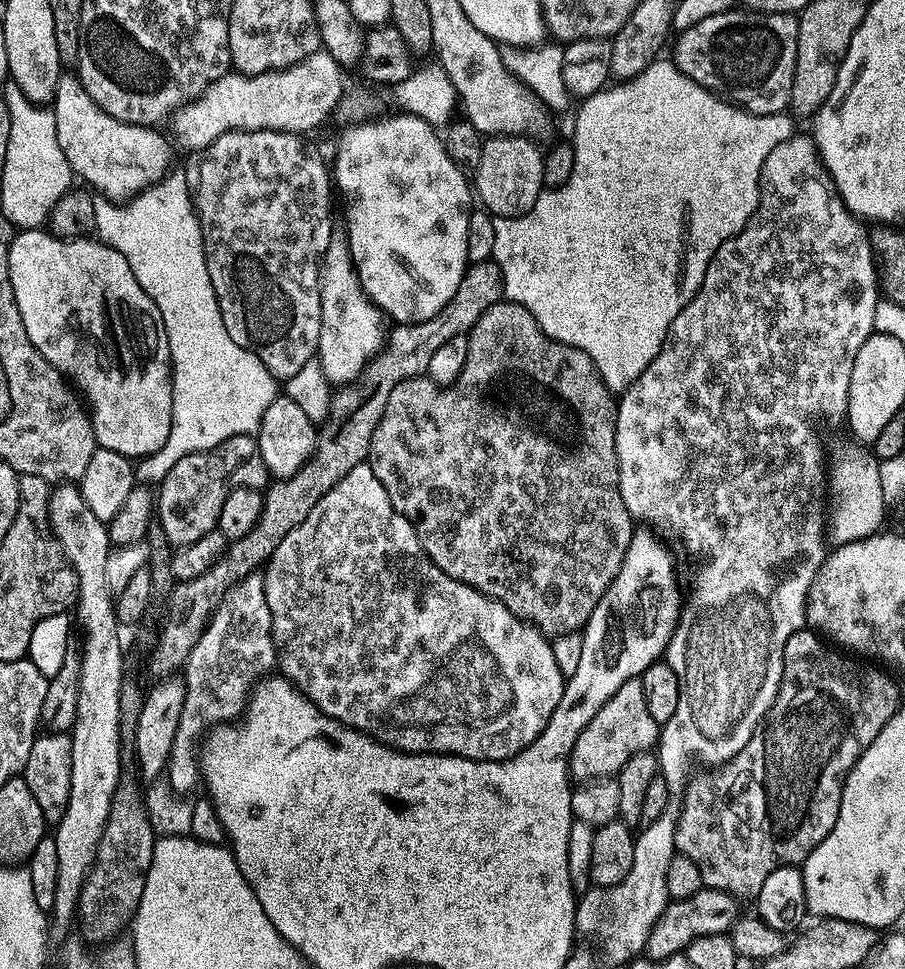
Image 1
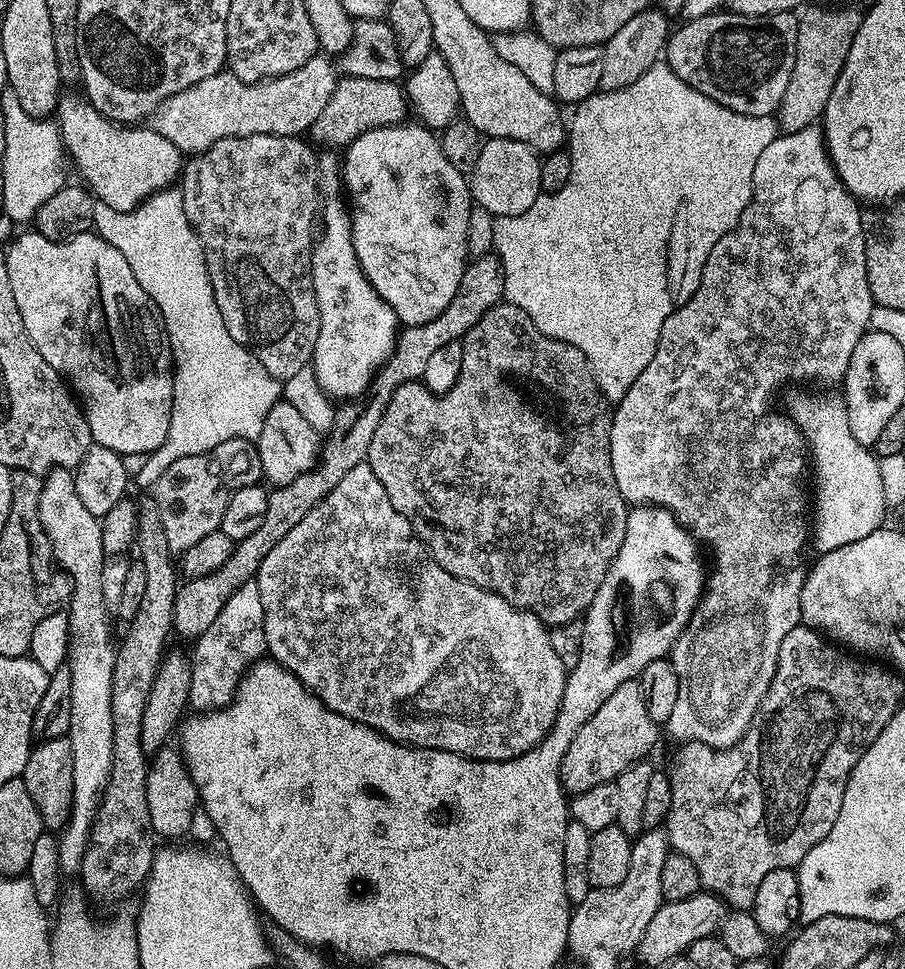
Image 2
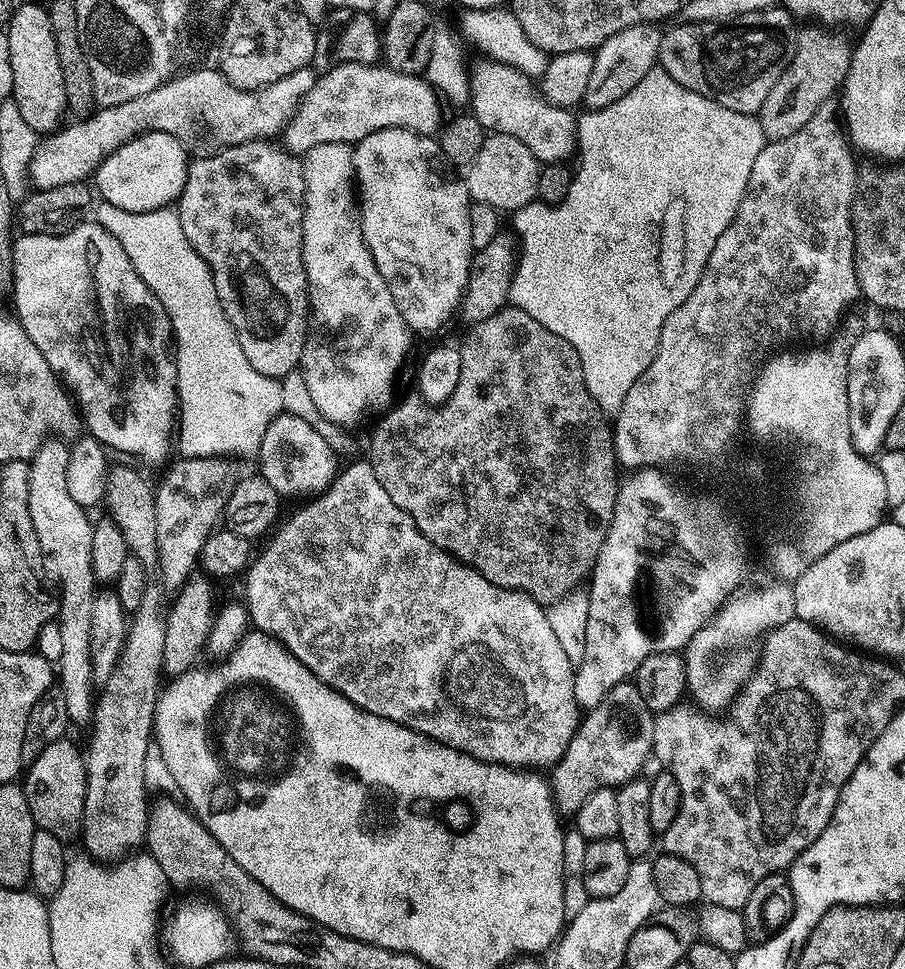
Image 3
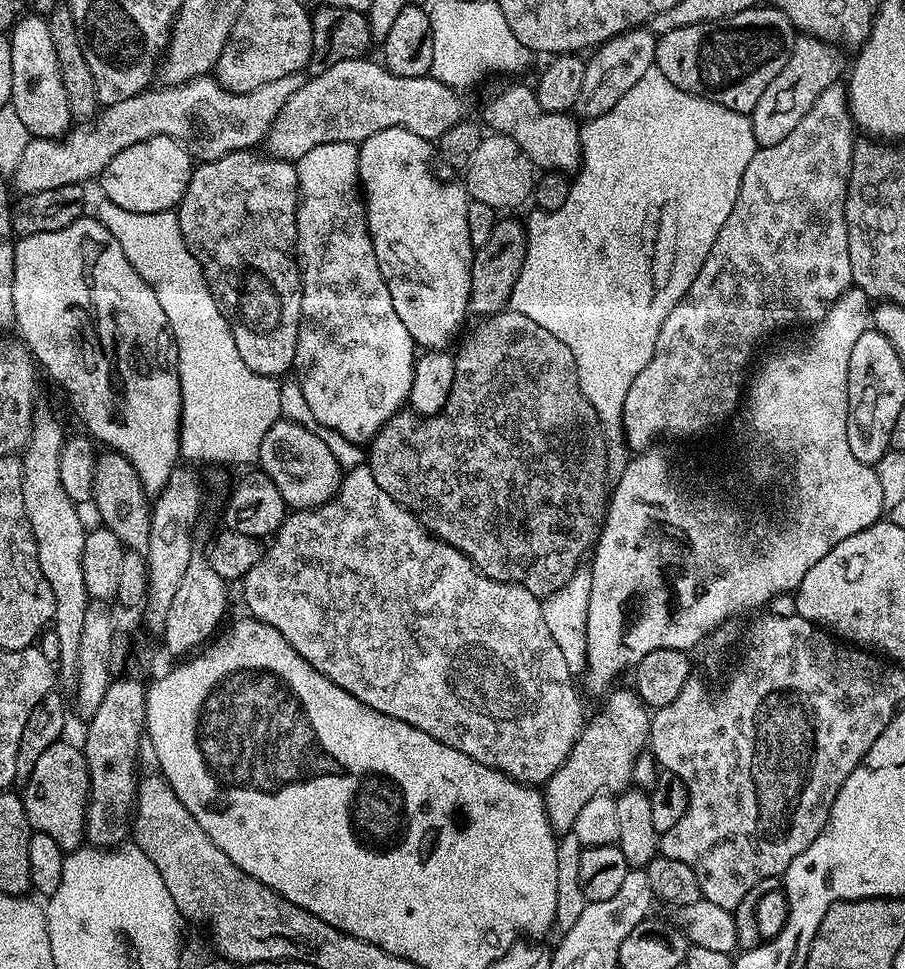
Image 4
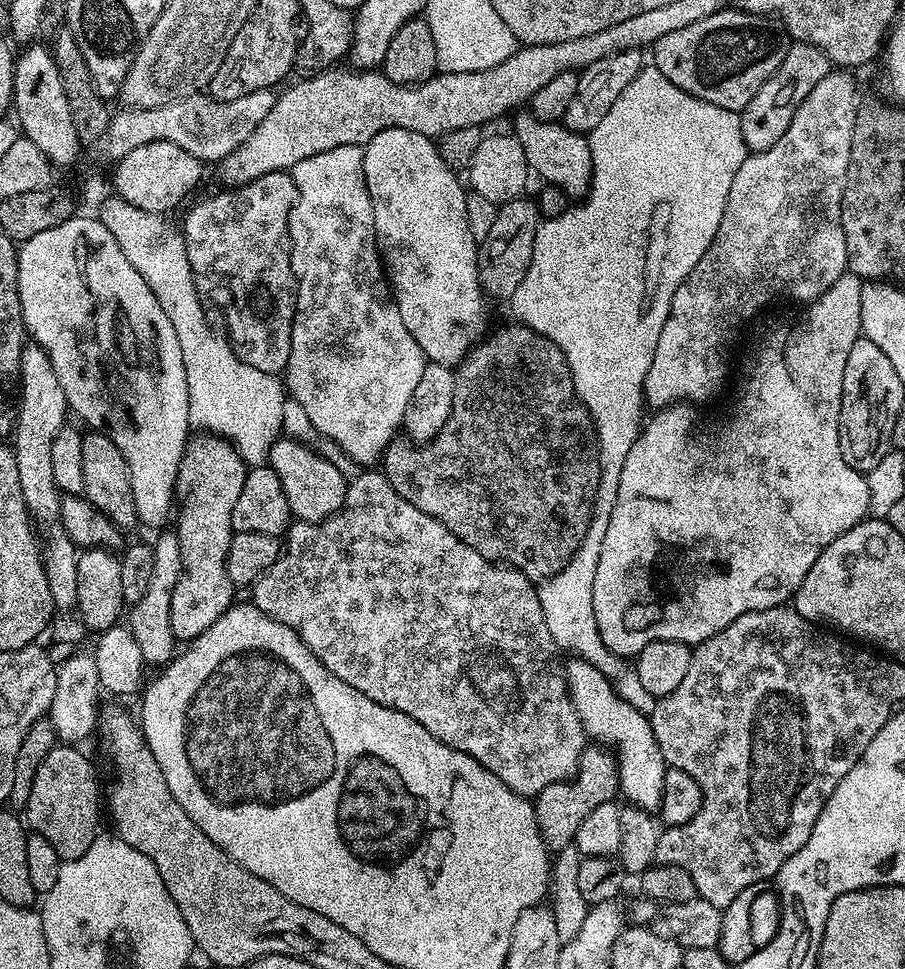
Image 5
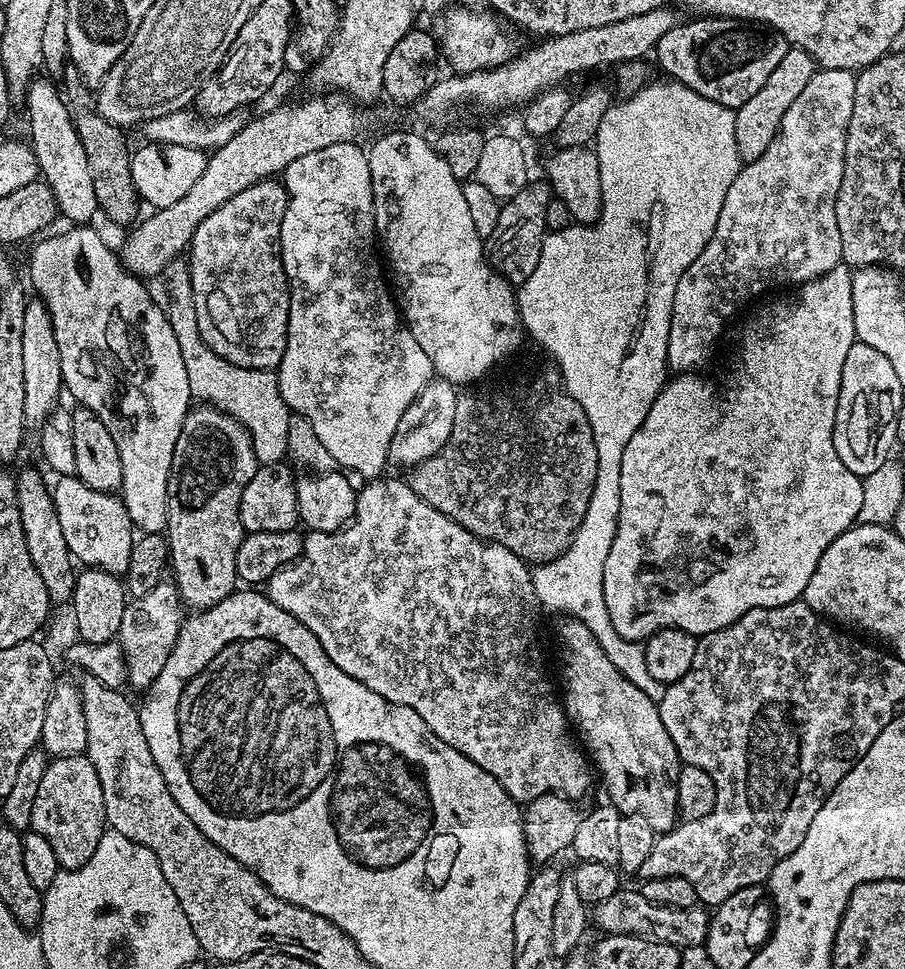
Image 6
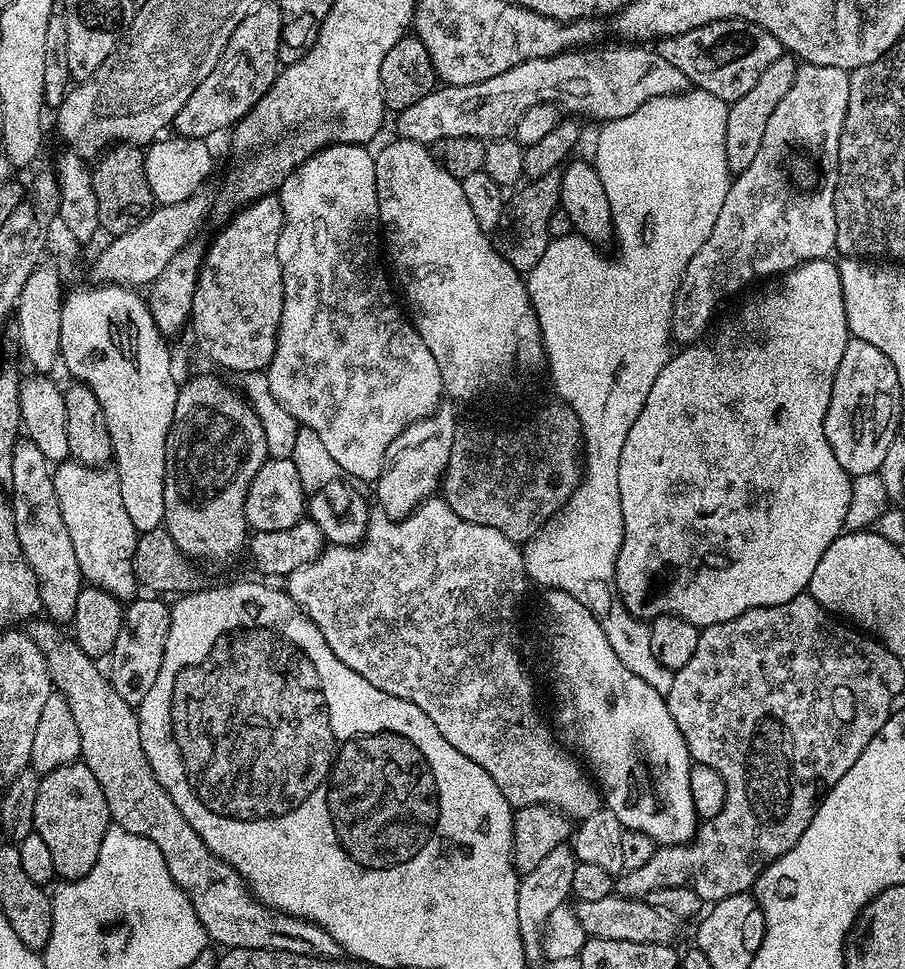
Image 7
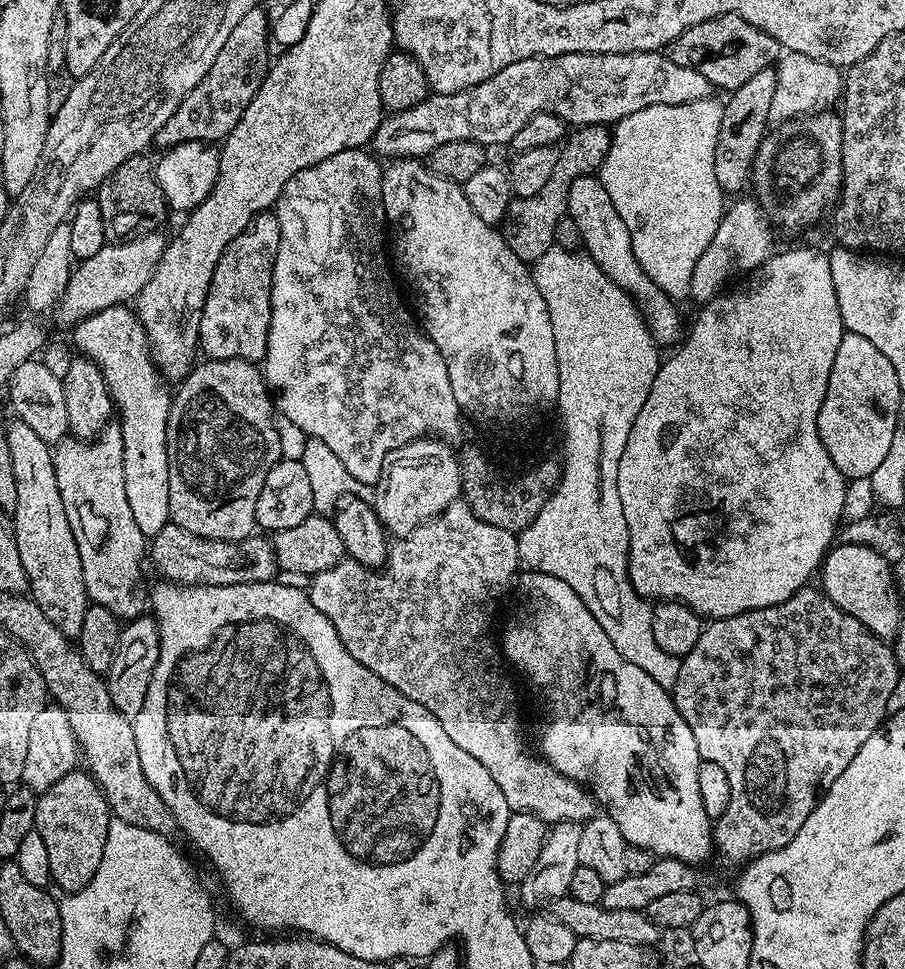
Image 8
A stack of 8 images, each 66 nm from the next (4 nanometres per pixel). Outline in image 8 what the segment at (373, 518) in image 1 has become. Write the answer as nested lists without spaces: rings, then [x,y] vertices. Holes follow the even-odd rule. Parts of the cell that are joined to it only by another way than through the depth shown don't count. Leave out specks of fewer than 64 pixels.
[[[457,502],[449,506],[435,520],[428,520],[422,526],[418,526],[418,530],[414,530],[411,536],[397,539],[395,543],[388,549],[388,563],[382,570],[366,568],[356,560],[345,558],[333,568],[317,572],[311,577],[312,588],[307,589],[308,597],[312,599],[314,606],[318,606],[318,610],[322,610],[322,614],[326,614],[326,618],[330,618],[334,630],[338,630],[338,638],[342,642],[342,646],[346,646],[348,653],[358,662],[362,662],[362,666],[366,666],[366,670],[370,670],[377,678],[386,681],[391,688],[398,689],[406,698],[426,706],[426,710],[430,714],[434,714],[434,718],[438,718],[438,722],[442,722],[442,730],[446,730],[446,735],[460,749],[466,750],[466,754],[470,754],[470,758],[478,758],[478,762],[482,762],[482,766],[486,766],[486,770],[490,770],[490,778],[494,778],[498,790],[502,790],[502,794],[506,794],[509,809],[517,812],[533,812],[534,815],[542,817],[549,825],[560,824],[564,820],[583,822],[592,819],[598,812],[598,804],[592,793],[587,788],[575,784],[570,778],[558,774],[558,770],[554,770],[548,765],[547,760],[539,755],[536,757],[528,753],[528,748],[524,745],[524,732],[520,729],[520,708],[516,705],[516,688],[512,685],[511,678],[508,677],[509,669],[506,667],[506,661],[498,647],[497,637],[496,640],[492,637],[492,615],[496,612],[496,603],[499,602],[500,595],[507,588],[509,591],[513,587],[518,576],[518,569],[521,567],[516,536],[498,526],[486,523],[485,520],[480,520],[463,503]]]

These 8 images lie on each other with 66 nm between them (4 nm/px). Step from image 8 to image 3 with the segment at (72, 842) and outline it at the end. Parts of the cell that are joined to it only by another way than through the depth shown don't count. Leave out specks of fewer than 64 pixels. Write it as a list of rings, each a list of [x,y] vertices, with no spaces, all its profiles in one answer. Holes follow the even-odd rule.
[[[65,738],[50,742],[50,746],[46,746],[38,758],[31,760],[22,776],[26,802],[30,806],[30,814],[34,814],[37,829],[54,834],[54,838],[65,842],[71,842],[75,836],[77,839],[81,835],[88,781],[85,753],[79,752],[70,740]]]

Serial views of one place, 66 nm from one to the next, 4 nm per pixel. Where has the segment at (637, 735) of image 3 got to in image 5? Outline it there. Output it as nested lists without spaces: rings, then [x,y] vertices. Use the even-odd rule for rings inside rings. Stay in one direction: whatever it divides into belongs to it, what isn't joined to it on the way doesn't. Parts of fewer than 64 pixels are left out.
[[[588,746],[580,755],[580,768],[571,780],[546,786],[536,797],[536,821],[544,839],[544,847],[549,850],[567,848],[575,841],[578,826],[586,819],[590,810],[613,803],[617,799],[620,779],[616,769],[615,755],[604,746]]]

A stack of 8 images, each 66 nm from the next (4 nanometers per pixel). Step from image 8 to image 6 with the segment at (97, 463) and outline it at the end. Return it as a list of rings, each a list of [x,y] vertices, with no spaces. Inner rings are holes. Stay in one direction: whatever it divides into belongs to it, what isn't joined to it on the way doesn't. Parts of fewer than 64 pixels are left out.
[[[61,476],[51,489],[54,510],[58,514],[58,523],[62,526],[62,534],[66,534],[66,546],[72,551],[73,561],[79,562],[85,568],[101,568],[110,574],[123,577],[130,566],[130,550],[134,543],[134,525],[128,516],[123,499],[119,495],[102,490],[94,490],[78,479],[77,476]]]

